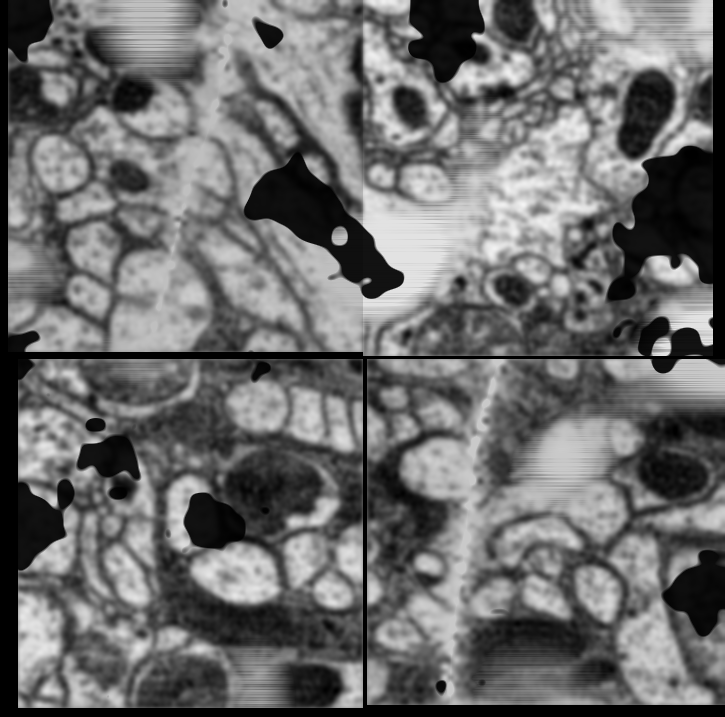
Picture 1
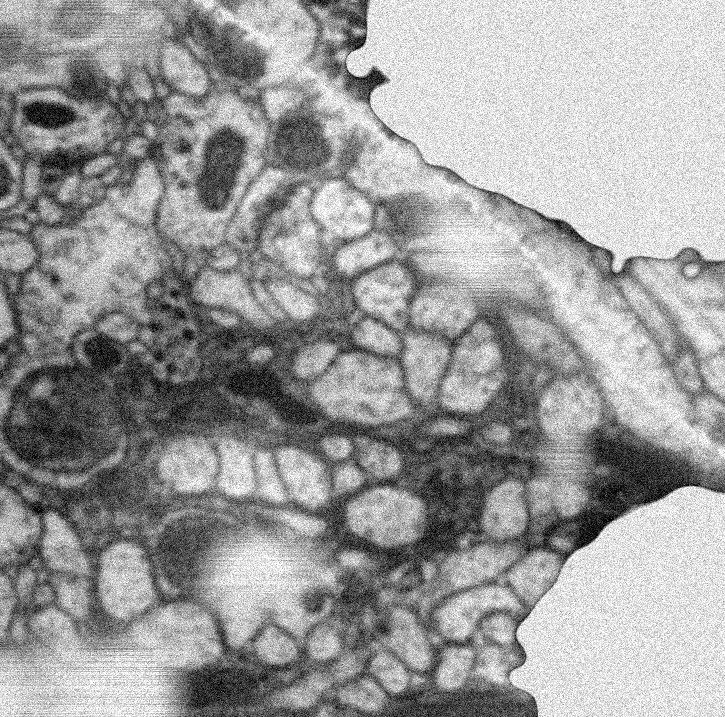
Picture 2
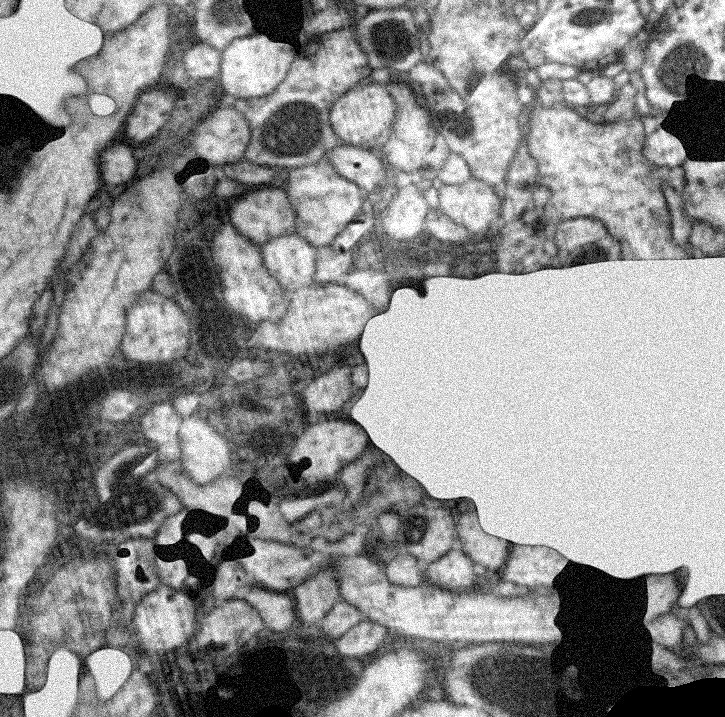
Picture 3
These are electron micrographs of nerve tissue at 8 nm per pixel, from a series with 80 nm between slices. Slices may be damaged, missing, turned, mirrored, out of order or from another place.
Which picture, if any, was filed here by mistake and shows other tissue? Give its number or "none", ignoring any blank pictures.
none

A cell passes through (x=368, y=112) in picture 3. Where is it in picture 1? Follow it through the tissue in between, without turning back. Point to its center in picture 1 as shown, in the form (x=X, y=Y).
(x=62, y=166)

